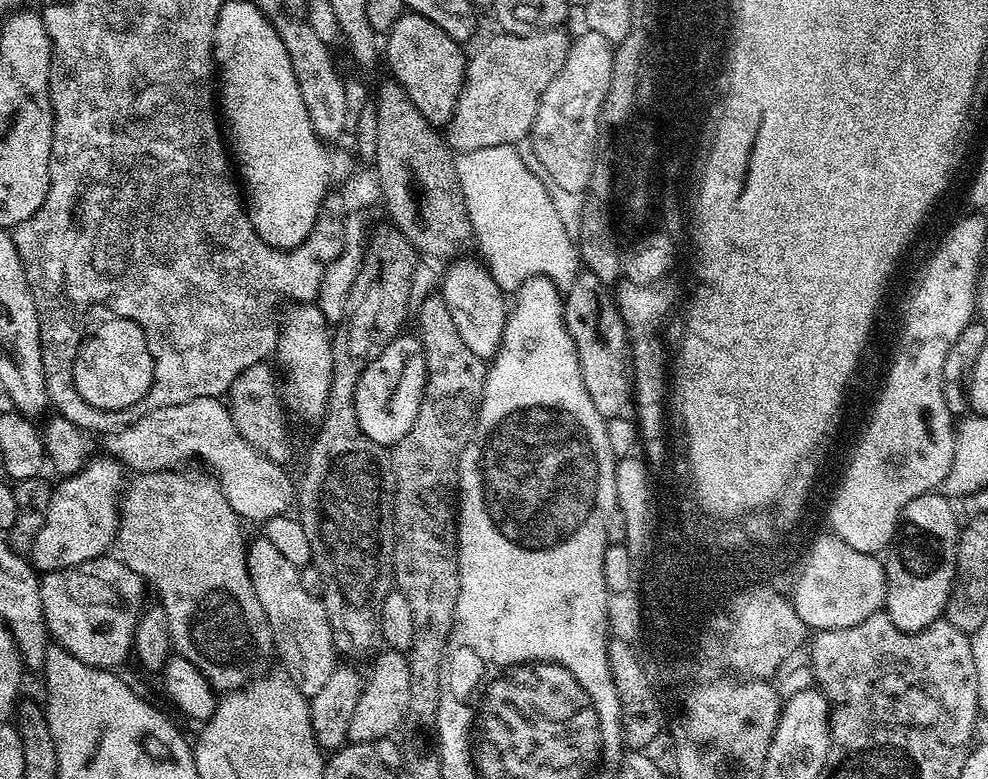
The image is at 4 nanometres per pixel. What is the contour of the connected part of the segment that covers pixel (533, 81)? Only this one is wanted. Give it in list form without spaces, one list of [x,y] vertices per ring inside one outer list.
[[[560,28],[515,36],[501,31],[476,53],[471,53],[464,70],[464,85],[451,120],[446,125],[446,143],[457,153],[517,142],[532,131],[546,86],[562,70],[570,47],[570,36]]]

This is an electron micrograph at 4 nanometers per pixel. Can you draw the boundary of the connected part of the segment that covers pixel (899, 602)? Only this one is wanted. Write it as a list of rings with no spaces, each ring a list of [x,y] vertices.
[[[934,491],[906,502],[902,510],[900,526],[882,560],[886,574],[883,611],[898,630],[917,632],[944,615],[956,577],[956,551],[962,527],[952,508],[955,508],[953,501]]]

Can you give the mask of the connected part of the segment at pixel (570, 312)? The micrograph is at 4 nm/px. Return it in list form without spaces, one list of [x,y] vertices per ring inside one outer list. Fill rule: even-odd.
[[[582,270],[574,278],[574,286],[563,293],[563,298],[564,321],[576,344],[586,394],[590,394],[590,402],[594,402],[598,414],[605,418],[619,416],[627,404],[629,407],[634,393],[630,379],[628,330],[624,327],[613,293],[609,285],[600,281],[598,274]]]

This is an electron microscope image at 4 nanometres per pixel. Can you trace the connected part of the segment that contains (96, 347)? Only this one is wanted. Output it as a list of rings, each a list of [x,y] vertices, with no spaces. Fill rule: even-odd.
[[[114,318],[97,325],[78,352],[73,380],[77,394],[98,412],[116,414],[137,407],[153,384],[153,359],[145,332],[132,319]]]

